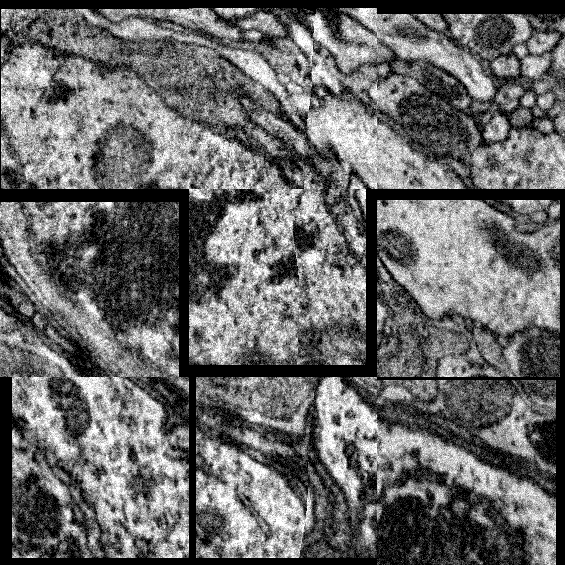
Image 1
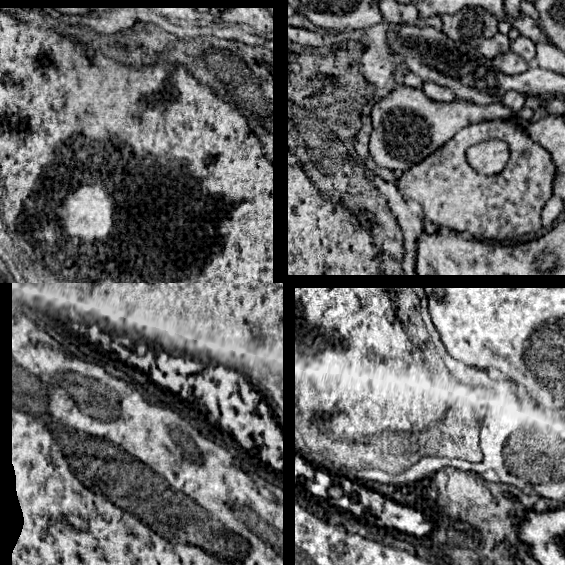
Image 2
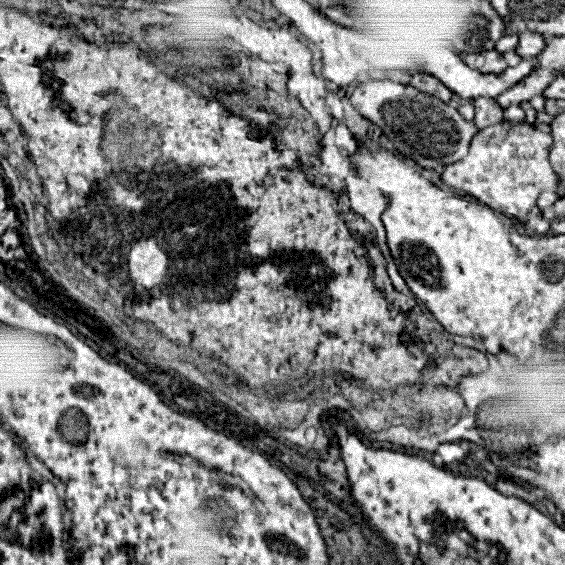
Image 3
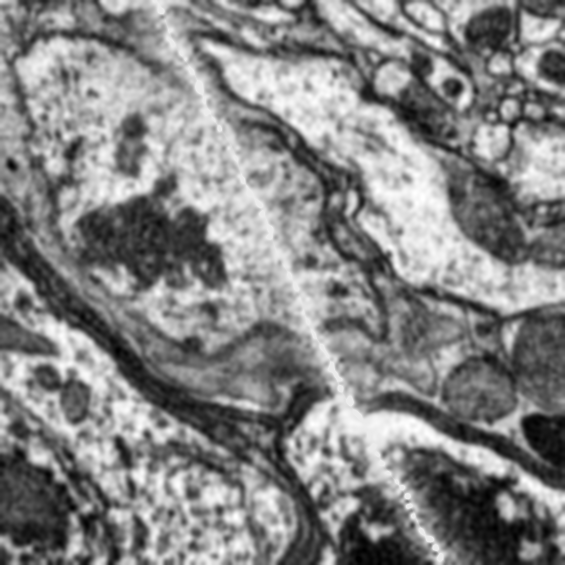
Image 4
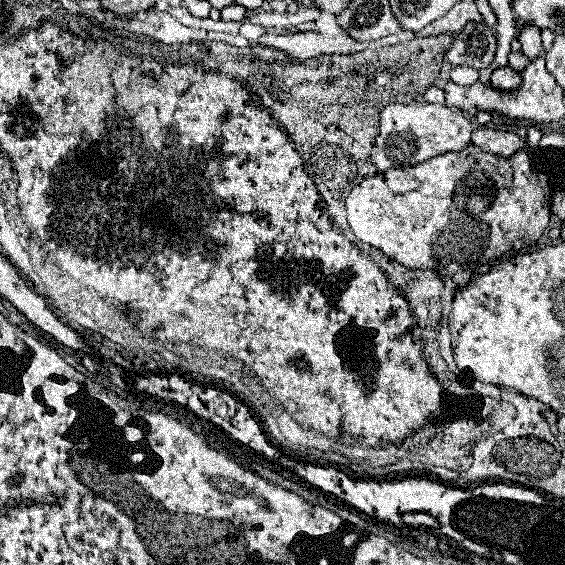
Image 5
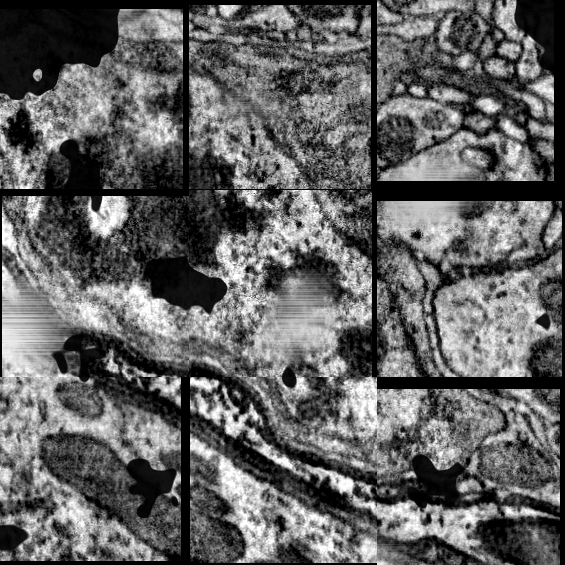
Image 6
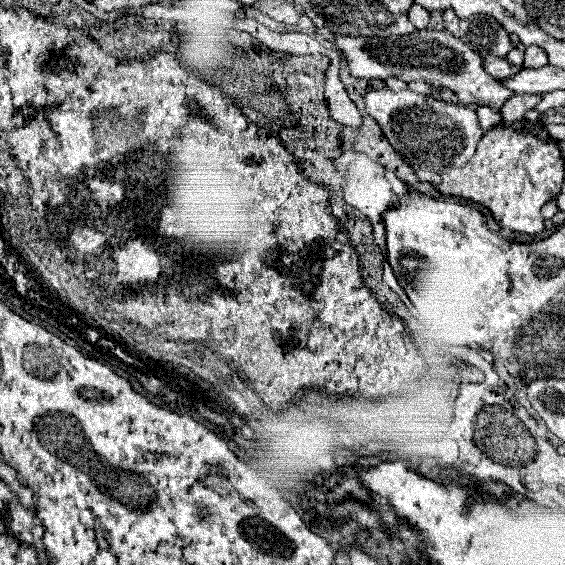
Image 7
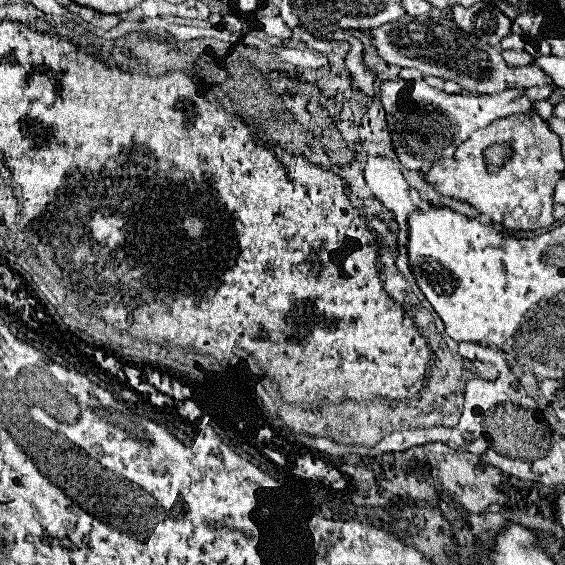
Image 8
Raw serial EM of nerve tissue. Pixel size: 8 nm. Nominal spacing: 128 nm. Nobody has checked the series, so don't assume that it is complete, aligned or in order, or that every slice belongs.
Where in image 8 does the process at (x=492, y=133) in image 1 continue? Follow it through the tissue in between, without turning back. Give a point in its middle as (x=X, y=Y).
(x=436, y=46)

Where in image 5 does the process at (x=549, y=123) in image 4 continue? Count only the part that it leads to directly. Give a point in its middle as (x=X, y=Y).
(x=467, y=208)

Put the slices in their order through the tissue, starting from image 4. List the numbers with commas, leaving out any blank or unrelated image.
4, 1, 3, 7, 8, 2, 6, 5

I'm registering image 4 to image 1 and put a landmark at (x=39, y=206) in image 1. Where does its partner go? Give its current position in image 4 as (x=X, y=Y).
(x=55, y=187)

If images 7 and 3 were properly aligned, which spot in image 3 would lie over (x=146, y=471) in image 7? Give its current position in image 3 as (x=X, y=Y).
(x=158, y=475)

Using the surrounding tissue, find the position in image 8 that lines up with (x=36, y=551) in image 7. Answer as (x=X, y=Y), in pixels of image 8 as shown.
(x=31, y=564)

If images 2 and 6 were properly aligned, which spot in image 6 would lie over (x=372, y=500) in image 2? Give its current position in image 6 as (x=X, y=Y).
(x=351, y=489)

